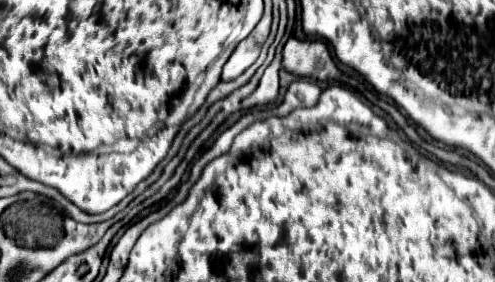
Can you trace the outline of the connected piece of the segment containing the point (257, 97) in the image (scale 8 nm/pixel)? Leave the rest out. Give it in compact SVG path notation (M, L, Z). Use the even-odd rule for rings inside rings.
M271 62L265 68L265 72L259 80L259 86L251 94L251 108L269 104L277 98L277 94L279 94L279 74L277 72L279 72L279 68L281 68L281 62Z

